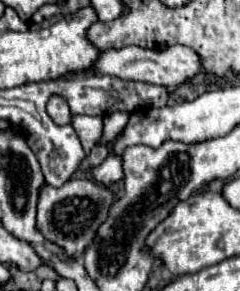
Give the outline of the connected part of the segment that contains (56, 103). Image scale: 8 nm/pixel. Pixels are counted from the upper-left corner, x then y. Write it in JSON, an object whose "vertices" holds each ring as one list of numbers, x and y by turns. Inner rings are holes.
{"vertices":[[51,97,49,103,47,103,47,113,49,113,49,117,58,126,63,126,71,122,70,108,63,97]]}

